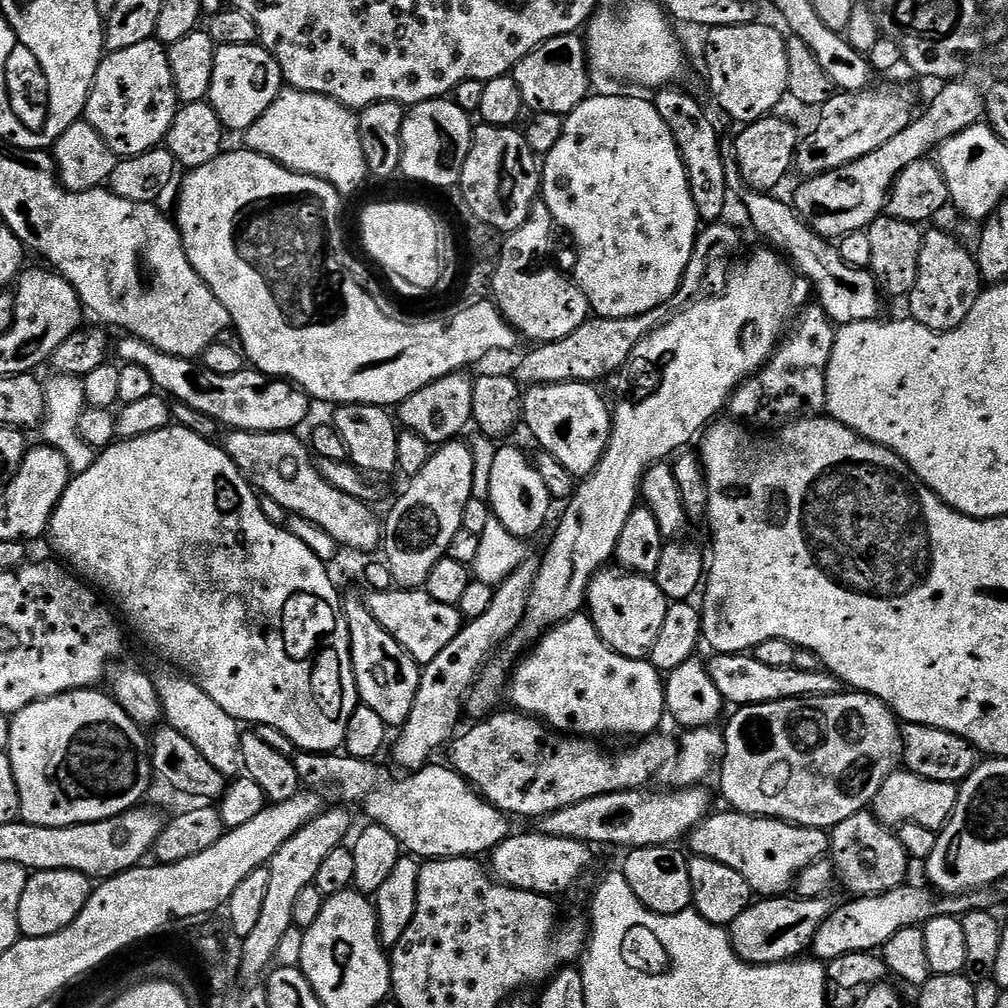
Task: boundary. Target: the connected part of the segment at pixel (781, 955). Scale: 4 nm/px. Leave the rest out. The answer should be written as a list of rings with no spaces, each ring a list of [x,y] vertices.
[[[760,898],[748,905],[730,926],[732,945],[748,964],[782,964],[792,962],[812,947],[812,939],[830,911],[827,899]]]

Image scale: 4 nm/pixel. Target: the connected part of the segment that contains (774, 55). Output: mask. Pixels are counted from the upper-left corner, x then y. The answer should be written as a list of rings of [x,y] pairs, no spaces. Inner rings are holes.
[[[753,22],[750,24],[739,24],[738,26],[722,26],[721,28],[707,29],[706,35],[708,36],[704,40],[704,64],[708,67],[708,84],[712,87],[712,96],[716,99],[716,104],[729,116],[732,120],[737,120],[737,125],[743,126],[746,124],[753,124],[755,120],[763,120],[765,116],[775,113],[776,107],[780,104],[780,99],[786,96],[788,92],[788,70],[790,67],[790,47],[784,39],[786,39],[785,33],[778,30],[771,29],[770,26],[766,26],[759,22]]]

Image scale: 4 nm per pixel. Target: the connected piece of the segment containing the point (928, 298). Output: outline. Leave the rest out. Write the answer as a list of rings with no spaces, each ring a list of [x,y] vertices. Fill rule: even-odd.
[[[925,231],[922,250],[918,258],[918,278],[906,297],[908,308],[912,311],[909,312],[911,319],[935,332],[949,332],[967,318],[972,309],[972,301],[979,298],[981,291],[980,267],[976,264],[975,255],[969,249],[967,252],[948,232]]]

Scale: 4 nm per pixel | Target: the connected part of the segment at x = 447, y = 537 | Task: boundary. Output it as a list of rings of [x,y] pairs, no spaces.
[[[463,439],[441,444],[422,470],[407,481],[408,489],[396,500],[382,524],[383,563],[388,565],[393,585],[400,590],[423,589],[430,570],[448,555],[454,534],[462,530],[462,510],[474,498],[472,480],[476,476],[474,454]]]

